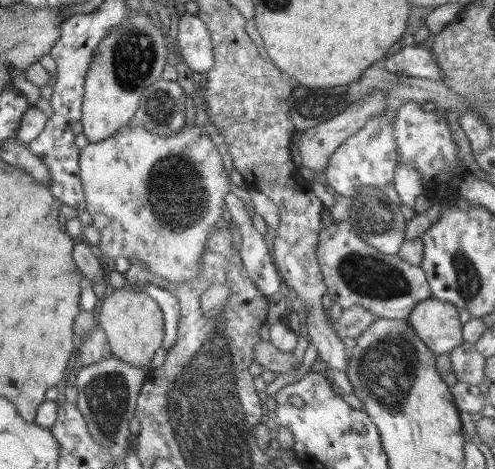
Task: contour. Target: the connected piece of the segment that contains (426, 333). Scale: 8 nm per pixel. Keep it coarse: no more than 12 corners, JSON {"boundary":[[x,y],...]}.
{"boundary":[[429,298],[406,321],[435,354],[465,342],[465,316]]}

